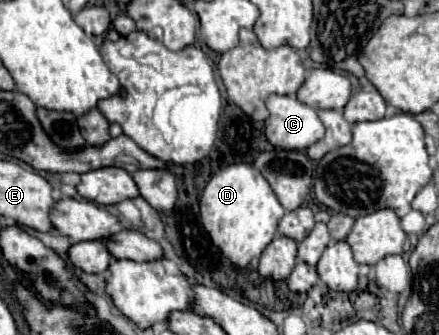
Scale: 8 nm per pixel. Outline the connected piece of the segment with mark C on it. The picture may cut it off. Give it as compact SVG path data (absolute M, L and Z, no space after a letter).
M270 94L266 98L270 118L266 120L266 138L272 146L286 150L306 150L324 136L324 124L314 108L302 104L296 96Z

